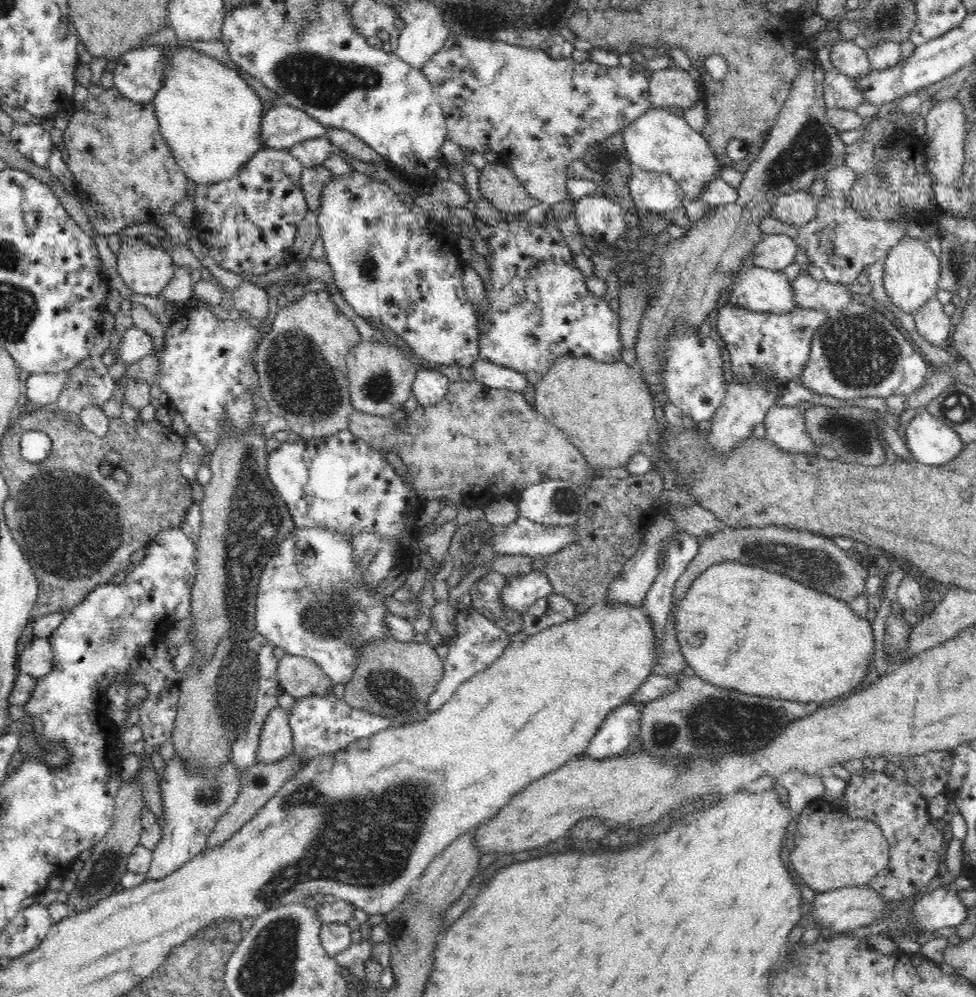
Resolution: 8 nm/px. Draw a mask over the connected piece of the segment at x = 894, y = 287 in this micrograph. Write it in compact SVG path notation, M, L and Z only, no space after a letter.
M904 237L900 239L888 252L883 262L883 286L887 296L893 304L906 312L914 315L924 306L928 299L936 297L938 284L941 277L941 264L928 247L927 243L918 238Z

